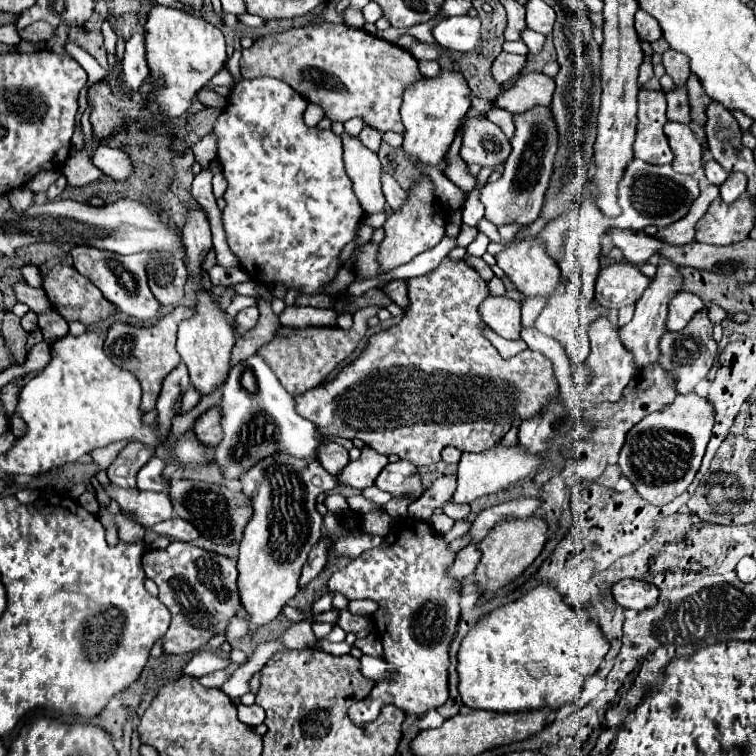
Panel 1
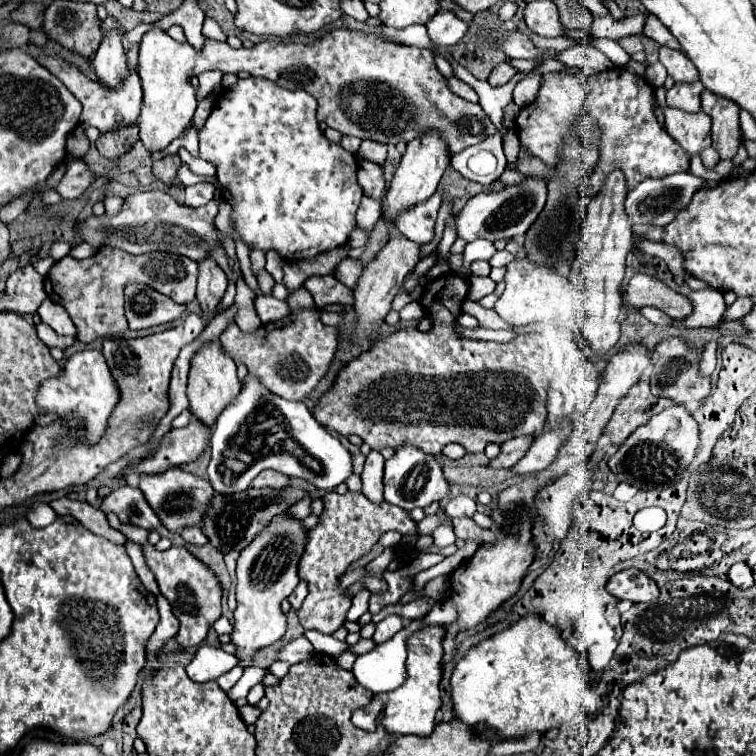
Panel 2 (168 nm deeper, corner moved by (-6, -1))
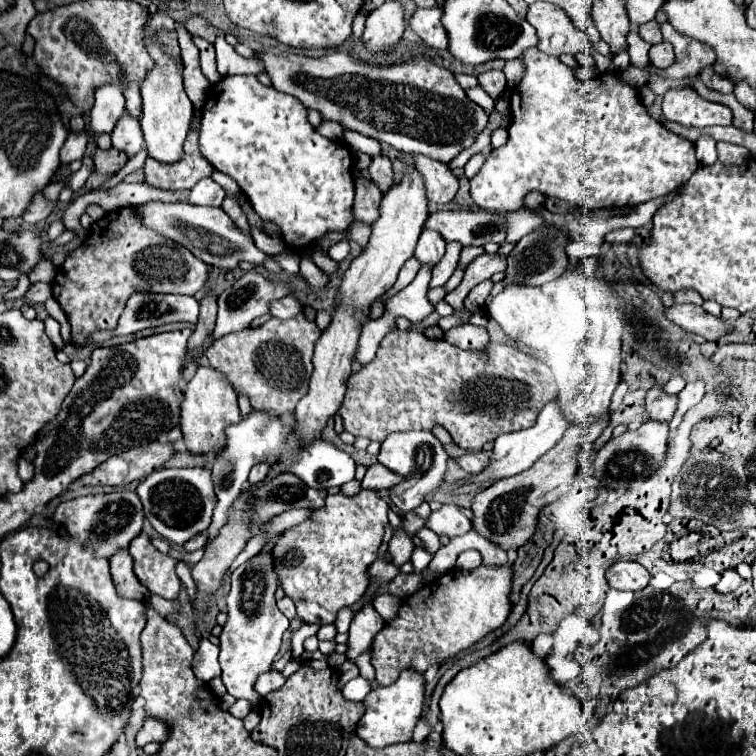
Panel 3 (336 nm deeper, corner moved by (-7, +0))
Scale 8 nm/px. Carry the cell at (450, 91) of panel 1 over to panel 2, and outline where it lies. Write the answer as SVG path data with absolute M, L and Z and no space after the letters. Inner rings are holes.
M429 132L429 134L423 134L421 138L413 140L407 144L407 152L391 180L391 186L385 194L385 200L383 200L383 214L387 216L387 220L395 226L395 218L403 212L407 212L411 206L417 206L419 202L425 202L435 190L437 190L437 184L445 172L445 168L449 166L449 150L447 150L447 144L439 138L437 132Z

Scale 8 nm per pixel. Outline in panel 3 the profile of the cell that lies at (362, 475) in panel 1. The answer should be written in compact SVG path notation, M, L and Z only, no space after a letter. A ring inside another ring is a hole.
M374 463L368 467L364 479L362 479L362 487L364 489L390 489L392 485L396 485L400 481L400 477L396 477L390 469L386 469L384 465L380 463Z

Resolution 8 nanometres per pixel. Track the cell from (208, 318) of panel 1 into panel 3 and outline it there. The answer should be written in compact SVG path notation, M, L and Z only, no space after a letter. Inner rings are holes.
M198 365L194 377L188 381L184 391L184 401L180 405L182 409L182 433L184 443L188 451L192 453L214 453L224 443L224 427L230 423L240 421L240 409L238 409L238 395L234 393L234 387L228 385L228 379L224 373L216 371L210 365Z

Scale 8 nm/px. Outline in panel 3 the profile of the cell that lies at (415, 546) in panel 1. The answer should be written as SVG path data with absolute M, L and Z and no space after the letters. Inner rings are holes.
M404 669L394 685L374 687L372 693L368 693L368 697L364 699L364 703L366 703L366 713L356 729L360 739L364 739L372 747L386 747L386 745L410 741L414 727L422 717L424 673L418 673L416 669Z

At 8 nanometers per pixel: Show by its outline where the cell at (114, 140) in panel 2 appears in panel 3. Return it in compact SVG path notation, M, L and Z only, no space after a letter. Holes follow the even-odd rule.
M110 147L106 151L96 149L96 153L94 153L94 165L96 165L98 173L116 173L126 165L126 161L128 161L128 155L114 147Z

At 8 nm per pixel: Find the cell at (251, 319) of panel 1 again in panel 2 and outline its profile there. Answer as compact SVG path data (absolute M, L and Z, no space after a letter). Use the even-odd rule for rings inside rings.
M261 294L255 300L255 310L257 310L263 324L277 322L277 320L281 320L281 318L285 318L289 314L287 302L277 300L275 296L261 296Z

